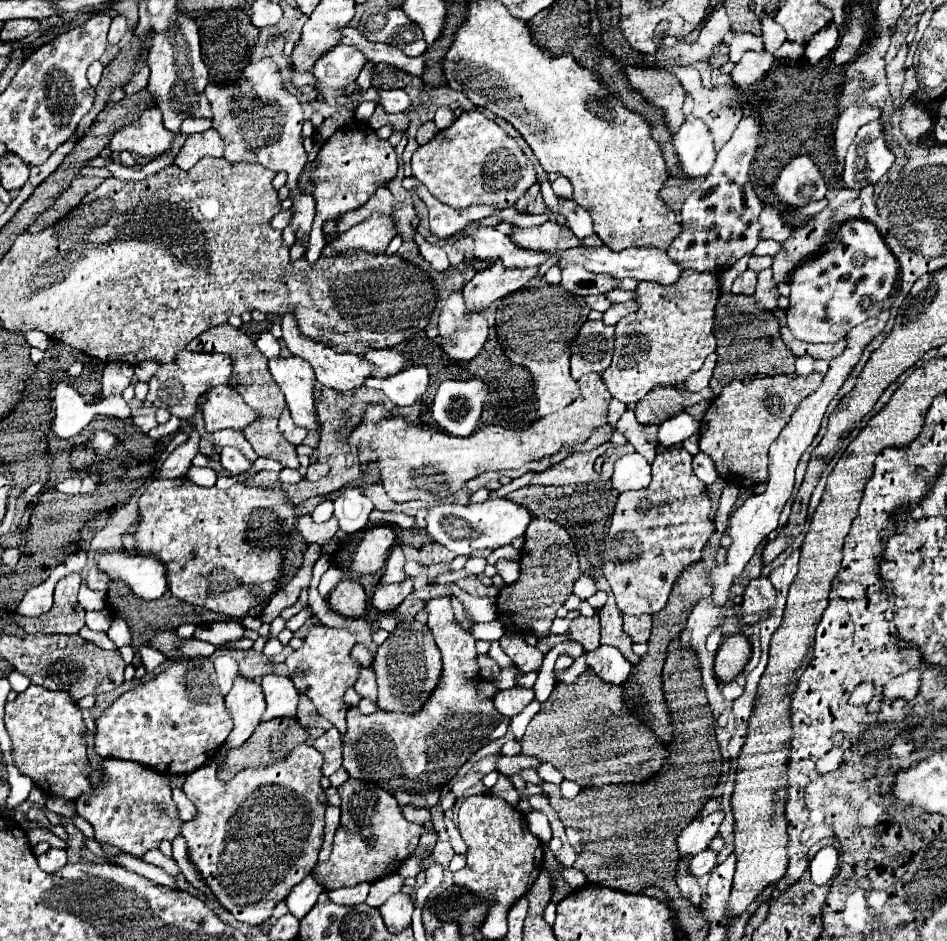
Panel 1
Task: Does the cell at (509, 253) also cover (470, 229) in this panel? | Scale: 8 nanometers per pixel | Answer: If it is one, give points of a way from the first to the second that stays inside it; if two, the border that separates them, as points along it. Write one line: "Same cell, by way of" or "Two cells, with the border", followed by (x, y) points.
Same cell, by way of (489, 242)

